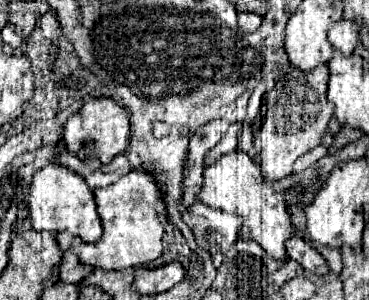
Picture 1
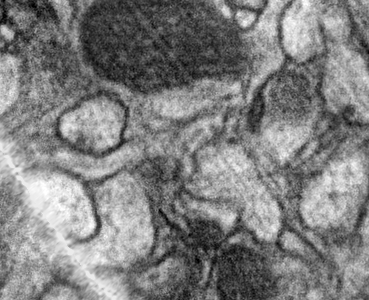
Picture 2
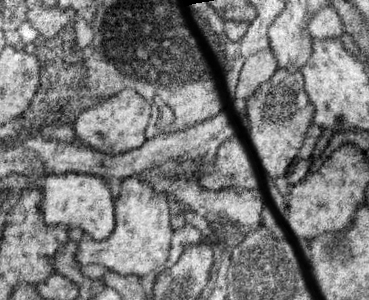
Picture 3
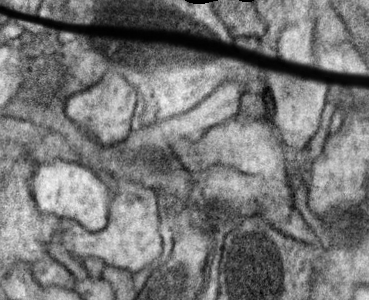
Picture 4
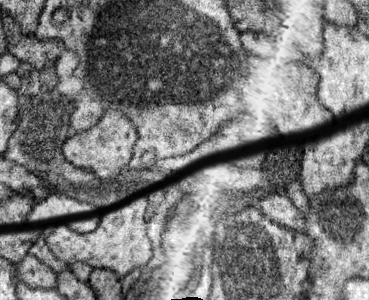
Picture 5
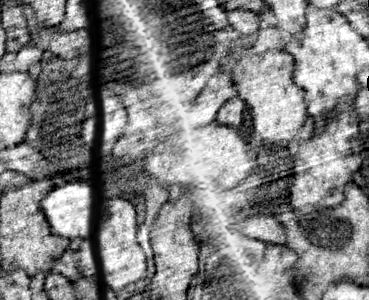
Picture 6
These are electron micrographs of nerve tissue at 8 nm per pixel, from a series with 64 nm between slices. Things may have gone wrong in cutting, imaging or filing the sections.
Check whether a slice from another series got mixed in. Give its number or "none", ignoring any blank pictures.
none

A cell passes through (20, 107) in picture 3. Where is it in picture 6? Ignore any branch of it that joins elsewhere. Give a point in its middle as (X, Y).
(4, 122)

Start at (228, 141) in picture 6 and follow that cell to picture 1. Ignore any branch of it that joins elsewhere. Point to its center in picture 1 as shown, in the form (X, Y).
(233, 184)

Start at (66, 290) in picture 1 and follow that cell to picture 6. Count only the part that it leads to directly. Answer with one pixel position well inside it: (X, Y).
(59, 288)

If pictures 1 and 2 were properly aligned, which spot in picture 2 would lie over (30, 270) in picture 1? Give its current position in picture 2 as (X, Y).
(35, 275)

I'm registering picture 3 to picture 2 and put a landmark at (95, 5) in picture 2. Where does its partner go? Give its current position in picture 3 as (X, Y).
(116, 4)

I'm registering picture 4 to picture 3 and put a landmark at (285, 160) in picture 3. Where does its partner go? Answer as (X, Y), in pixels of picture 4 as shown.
(304, 136)

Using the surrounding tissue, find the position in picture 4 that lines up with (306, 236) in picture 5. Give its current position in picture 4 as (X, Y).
(311, 245)

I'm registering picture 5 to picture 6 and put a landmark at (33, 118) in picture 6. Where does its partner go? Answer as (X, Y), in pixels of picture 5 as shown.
(16, 134)

